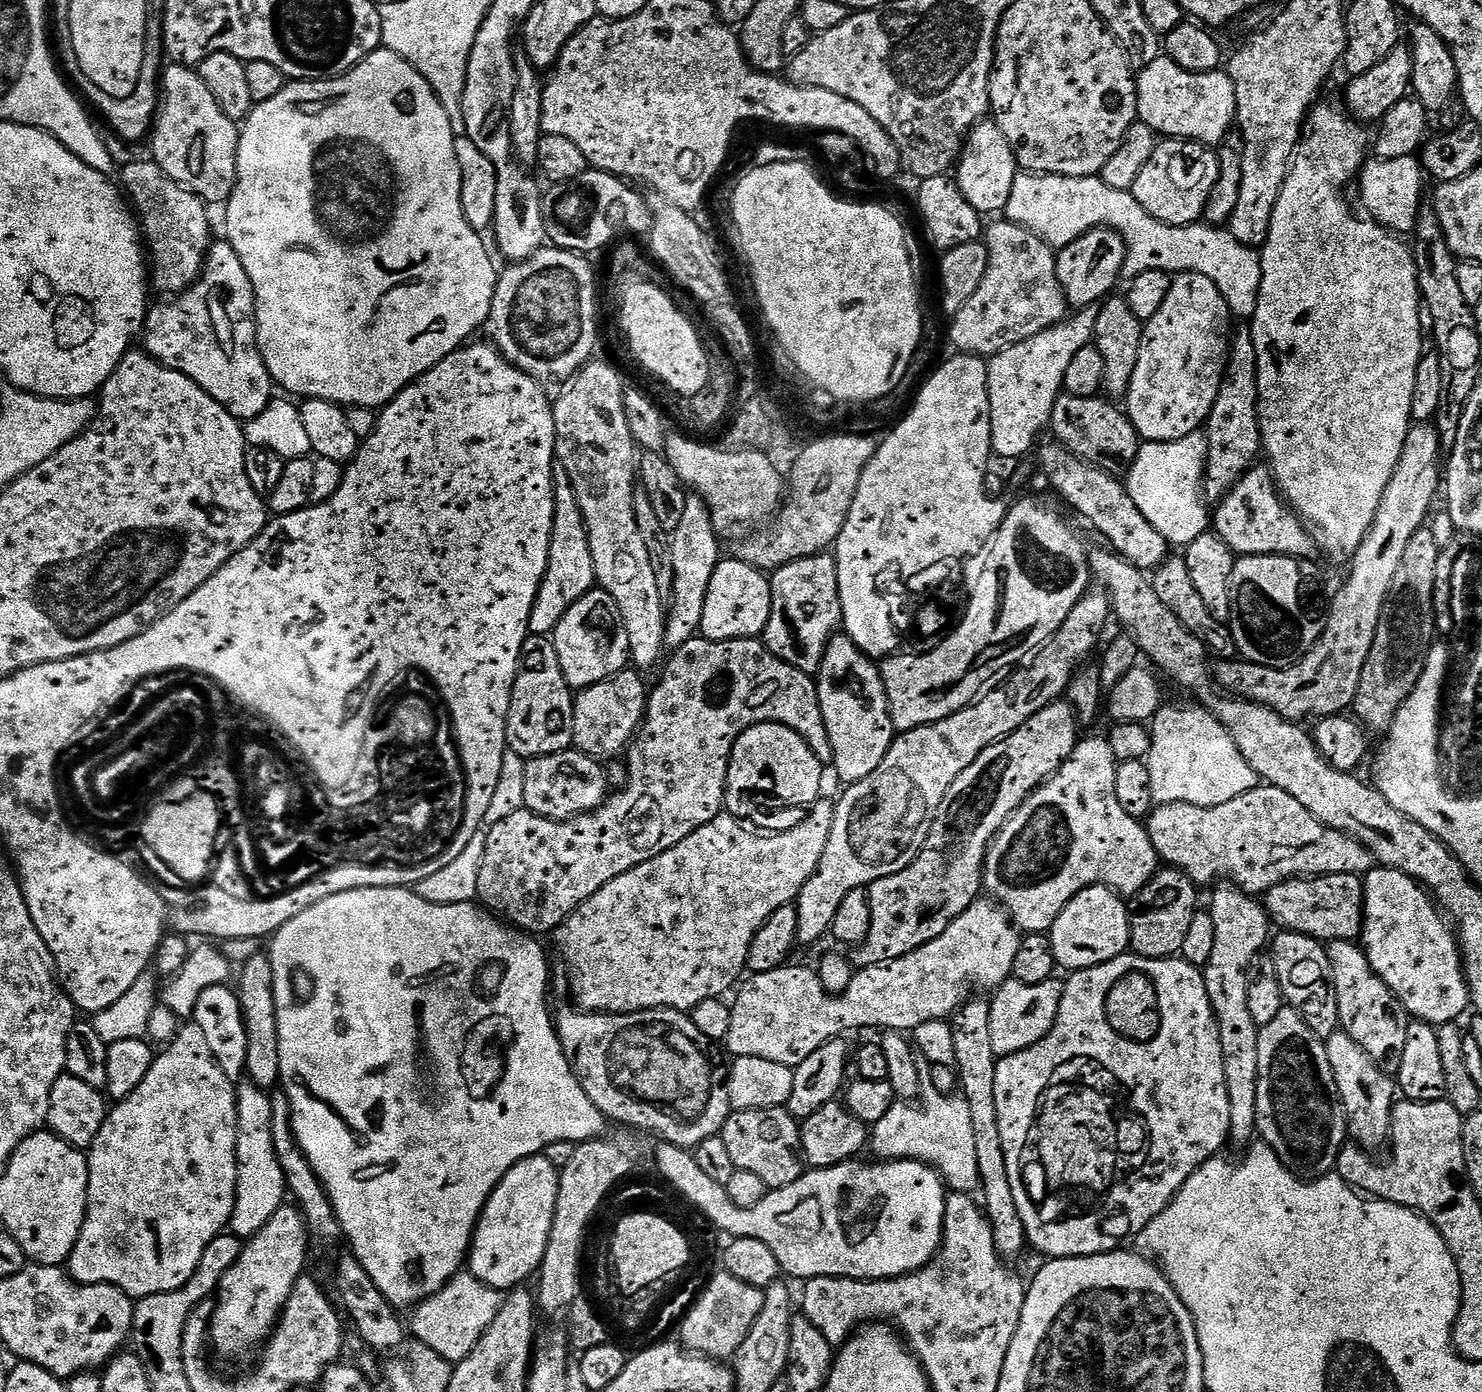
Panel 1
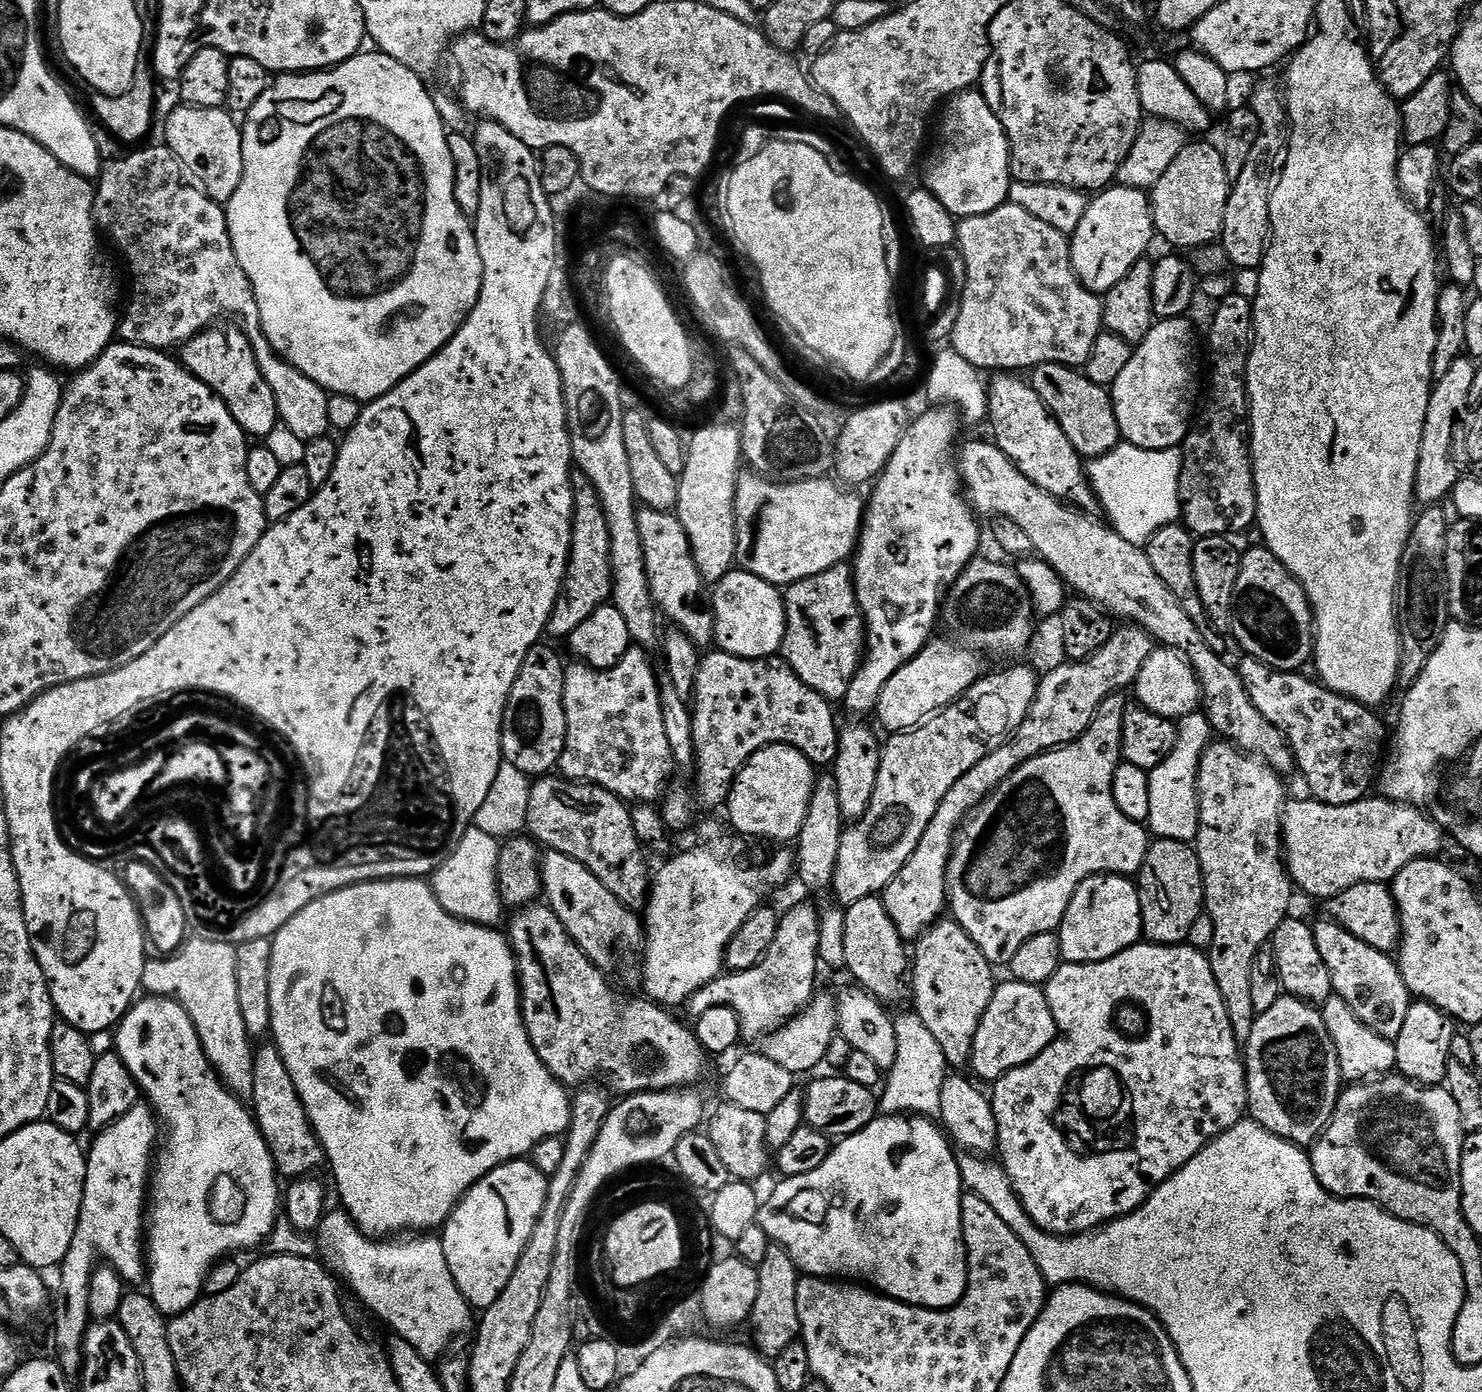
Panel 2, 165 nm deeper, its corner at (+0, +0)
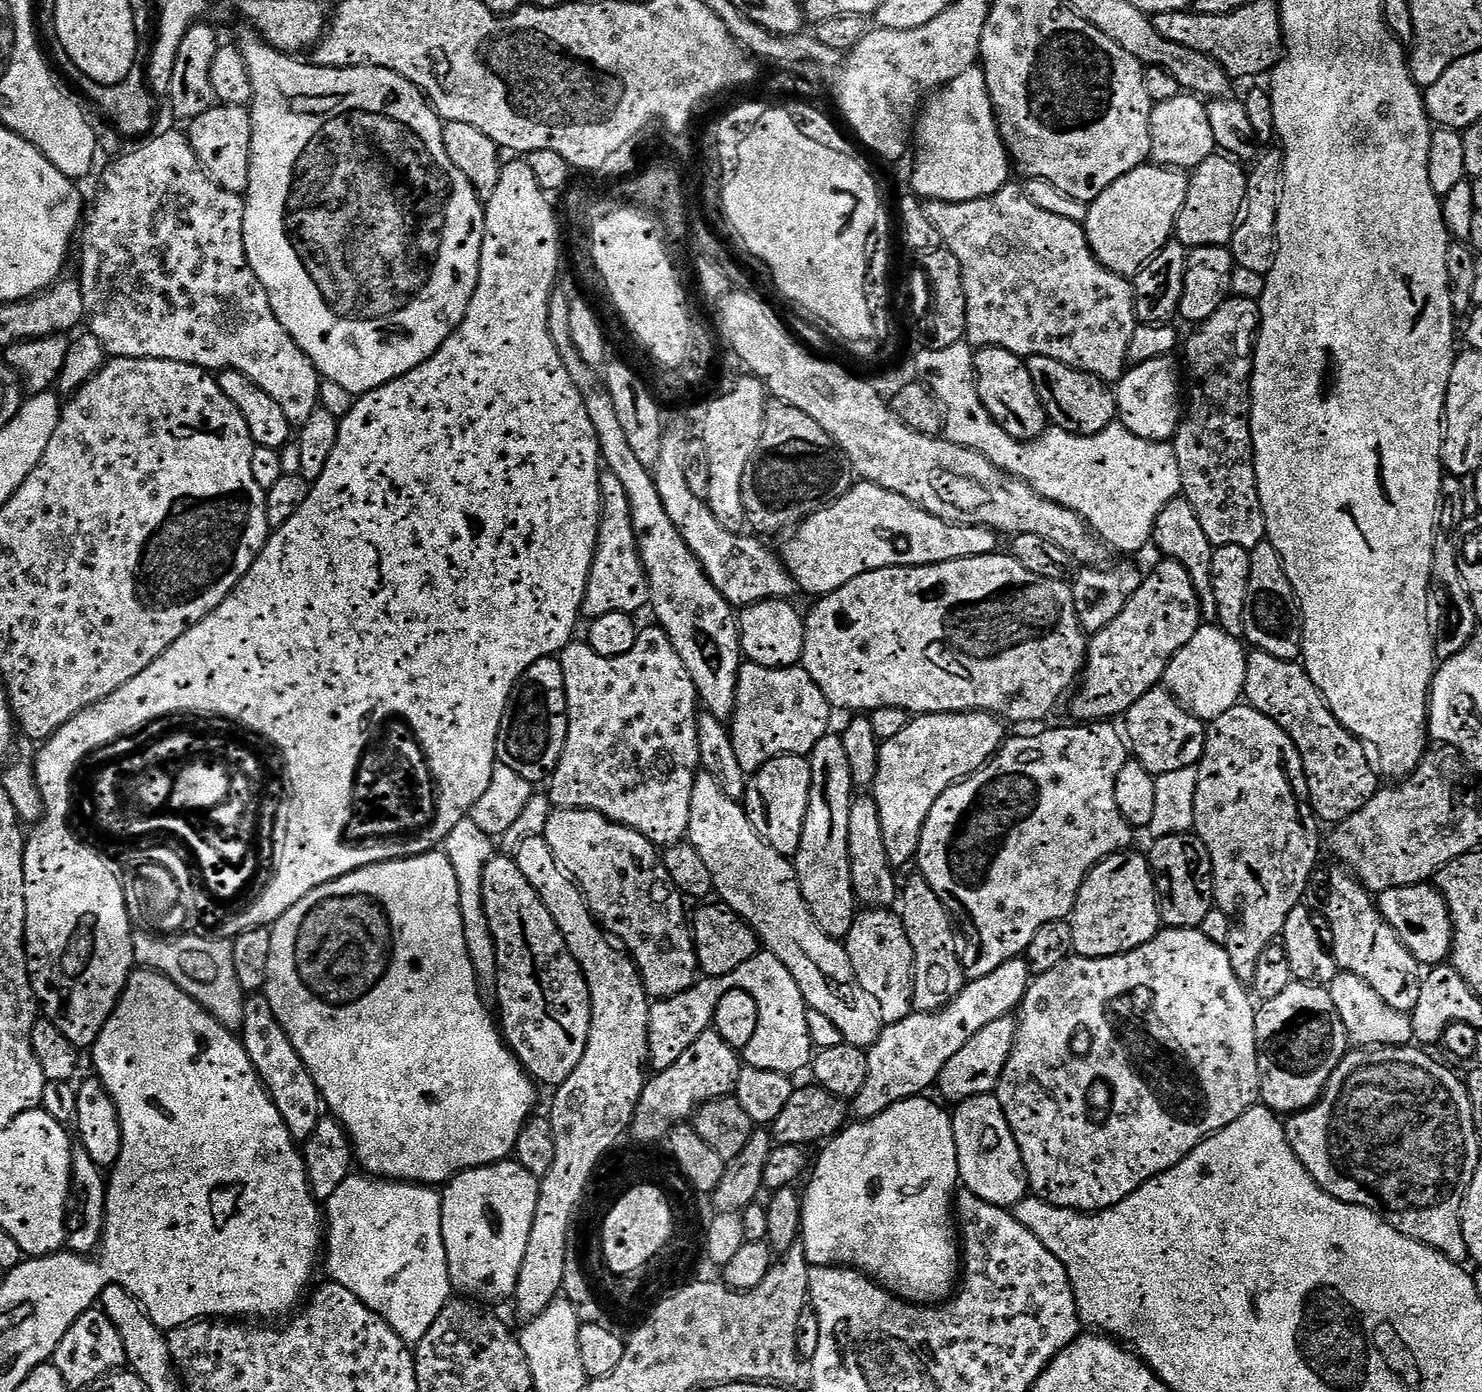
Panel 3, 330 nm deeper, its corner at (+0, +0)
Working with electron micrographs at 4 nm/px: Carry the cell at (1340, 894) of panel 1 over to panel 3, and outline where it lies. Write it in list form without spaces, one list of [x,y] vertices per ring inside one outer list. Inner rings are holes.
[[[1425,882],[1410,886],[1394,886],[1390,890],[1379,893],[1378,903],[1382,918],[1390,922],[1394,934],[1414,954],[1421,966],[1439,966],[1452,955],[1452,919],[1446,906],[1446,898],[1436,889],[1435,883]]]

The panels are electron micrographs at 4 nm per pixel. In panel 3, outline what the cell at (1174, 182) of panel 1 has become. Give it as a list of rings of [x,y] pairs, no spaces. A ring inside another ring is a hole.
[[[1213,154],[1202,162],[1202,166],[1191,169],[1188,178],[1188,193],[1186,202],[1176,219],[1175,239],[1179,240],[1185,248],[1191,250],[1202,246],[1228,246],[1231,245],[1232,235],[1237,224],[1240,223],[1244,211],[1246,186],[1248,185],[1248,172],[1241,161],[1227,154]]]

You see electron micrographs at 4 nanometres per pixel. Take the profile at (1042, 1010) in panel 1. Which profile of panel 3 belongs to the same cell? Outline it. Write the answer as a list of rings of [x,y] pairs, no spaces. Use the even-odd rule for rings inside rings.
[[[1010,1015],[998,1018],[998,1022],[990,1022],[990,1026],[978,1030],[978,1034],[974,1034],[974,1038],[970,1038],[970,1042],[966,1042],[966,1046],[962,1046],[962,1050],[958,1050],[950,1062],[946,1062],[938,1081],[941,1094],[951,1102],[959,1102],[995,1093],[1000,1085],[1002,1070],[1006,1070],[1006,1062],[1014,1050],[1017,1025],[1017,1017]]]

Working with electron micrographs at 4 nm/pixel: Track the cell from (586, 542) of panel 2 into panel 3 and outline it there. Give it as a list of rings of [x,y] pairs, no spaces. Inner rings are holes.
[[[612,472],[600,474],[600,529],[594,562],[586,586],[583,615],[589,621],[602,618],[602,614],[627,612],[637,614],[649,607],[648,579],[640,561],[640,551],[634,532],[634,518],[630,512],[630,497],[622,482]]]

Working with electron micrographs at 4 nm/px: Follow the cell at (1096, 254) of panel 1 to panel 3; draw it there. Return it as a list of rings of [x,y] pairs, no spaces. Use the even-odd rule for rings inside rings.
[[[1151,162],[1139,164],[1130,174],[1122,174],[1114,186],[1102,190],[1098,199],[1088,205],[1088,217],[1082,222],[1084,233],[1088,235],[1088,244],[1092,253],[1114,274],[1119,276],[1135,277],[1136,273],[1144,267],[1158,250],[1162,250],[1173,239],[1176,231],[1176,219],[1186,202],[1188,193],[1189,173],[1179,168],[1161,168]]]

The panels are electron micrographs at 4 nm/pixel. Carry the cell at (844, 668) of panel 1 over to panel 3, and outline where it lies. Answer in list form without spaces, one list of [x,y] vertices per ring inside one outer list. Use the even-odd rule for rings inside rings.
[[[860,794],[852,801],[850,810],[850,878],[856,891],[856,899],[868,908],[891,909],[898,900],[898,880],[894,866],[886,854],[886,840],[882,830],[882,818],[878,814],[875,799],[868,794]]]

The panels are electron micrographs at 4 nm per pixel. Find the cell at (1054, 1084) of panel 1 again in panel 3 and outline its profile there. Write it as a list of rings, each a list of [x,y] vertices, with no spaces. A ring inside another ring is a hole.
[[[1164,928],[1150,942],[1117,956],[1090,958],[1073,954],[1062,962],[1062,966],[1054,966],[1054,970],[1046,970],[1046,974],[1035,977],[1028,986],[1024,1003],[1018,1009],[1014,1050],[1006,1062],[1006,1070],[1002,1070],[1000,1085],[994,1093],[1000,1099],[1006,1122],[1018,1142],[1029,1189],[1054,1206],[1072,1208],[1085,1214],[1103,1212],[1134,1194],[1134,1190],[1141,1188],[1150,1178],[1160,1176],[1182,1162],[1182,1158],[1192,1153],[1202,1140],[1230,1126],[1230,1122],[1257,1103],[1260,1095],[1256,1010],[1249,985],[1242,983],[1238,974],[1234,974],[1234,966],[1230,966],[1227,947],[1210,942],[1210,938],[1206,938],[1199,928]],[[1072,1028],[1085,1032],[1092,1039],[1085,1056],[1072,1056]]]

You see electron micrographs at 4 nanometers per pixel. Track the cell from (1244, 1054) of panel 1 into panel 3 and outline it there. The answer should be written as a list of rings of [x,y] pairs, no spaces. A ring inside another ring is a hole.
[[[1247,702],[1235,704],[1233,708],[1226,710],[1226,714],[1222,714],[1222,718],[1211,721],[1207,725],[1206,746],[1196,768],[1196,773],[1198,774],[1198,790],[1194,794],[1194,835],[1206,846],[1206,850],[1210,854],[1215,907],[1223,910],[1232,920],[1230,938],[1226,945],[1230,954],[1230,966],[1234,966],[1234,974],[1238,974],[1242,983],[1251,985],[1254,970],[1258,967],[1258,958],[1261,956],[1262,950],[1266,950],[1266,946],[1273,944],[1277,937],[1283,933],[1290,910],[1294,910],[1297,904],[1305,899],[1312,873],[1318,867],[1316,859],[1320,856],[1321,825],[1312,810],[1312,803],[1308,800],[1306,774],[1302,766],[1302,758],[1298,754],[1294,742],[1288,737],[1286,730],[1282,730],[1282,726],[1278,726],[1278,722],[1266,718],[1266,714],[1262,714]]]

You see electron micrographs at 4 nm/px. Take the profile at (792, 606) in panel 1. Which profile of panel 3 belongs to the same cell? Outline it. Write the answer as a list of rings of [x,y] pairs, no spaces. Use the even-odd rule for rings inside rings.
[[[1010,554],[1000,555],[958,558],[954,562],[927,564],[921,568],[883,568],[858,574],[858,578],[850,578],[846,586],[838,586],[838,590],[819,597],[813,603],[816,605],[806,612],[802,667],[808,671],[810,678],[814,678],[818,690],[822,690],[833,709],[845,708],[848,714],[871,714],[879,708],[903,708],[909,714],[991,712],[1009,725],[1036,724],[1039,720],[1046,719],[1059,706],[1060,699],[1064,695],[1067,697],[1081,679],[1088,654],[1089,637],[1078,620],[1078,610],[1074,610],[1071,583],[1030,574],[1030,570],[1026,570],[1026,566],[1022,566],[1022,562],[1018,562]]]

